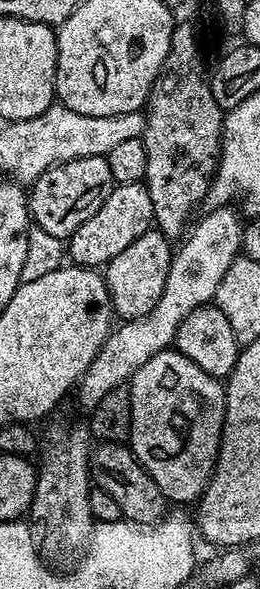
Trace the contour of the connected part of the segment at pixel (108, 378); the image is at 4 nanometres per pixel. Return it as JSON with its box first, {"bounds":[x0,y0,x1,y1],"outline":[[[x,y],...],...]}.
{"bounds":[75,208,242,408],"outline":[[[213,208],[197,227],[194,225],[184,235],[180,243],[182,246],[178,245],[173,251],[167,284],[163,288],[163,296],[159,296],[159,304],[155,304],[155,308],[151,308],[147,316],[122,321],[109,331],[107,340],[99,348],[95,360],[91,360],[75,392],[86,408],[97,406],[99,400],[107,396],[107,392],[125,386],[134,372],[143,368],[147,360],[151,360],[151,356],[170,349],[179,332],[179,324],[183,324],[183,320],[187,320],[187,316],[191,316],[195,308],[210,305],[216,299],[219,280],[227,276],[227,268],[231,268],[231,264],[242,253],[242,215],[234,210]]]}

